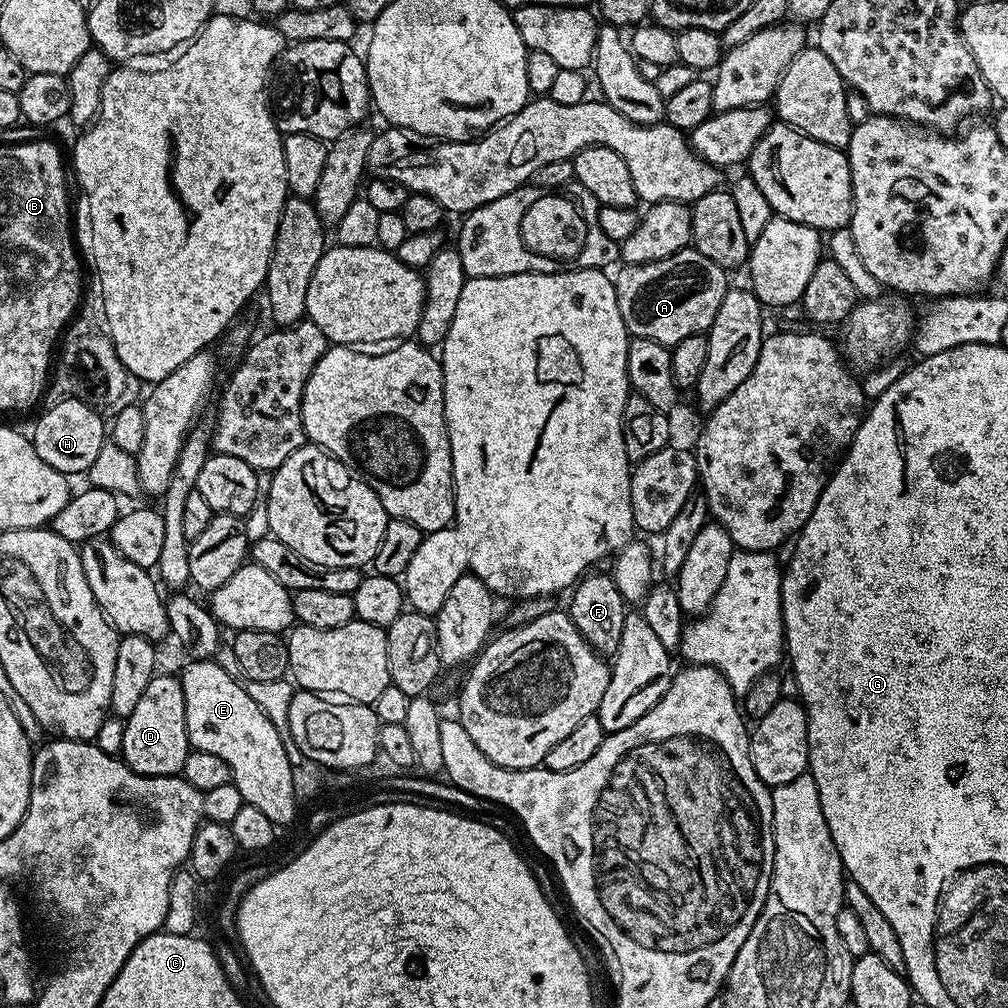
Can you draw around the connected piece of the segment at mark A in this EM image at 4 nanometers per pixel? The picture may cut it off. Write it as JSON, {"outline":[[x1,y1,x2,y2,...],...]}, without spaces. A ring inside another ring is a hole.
{"outline":[[691,246,682,249,678,254,670,254,670,258,662,258,649,264,624,264,621,269,620,273,615,273,614,283,618,310,622,314,622,322,628,328,629,337,650,338,669,346,682,342,682,338,707,333,718,314,718,306,722,306,722,298,730,287,726,269,710,262,706,254]]}

